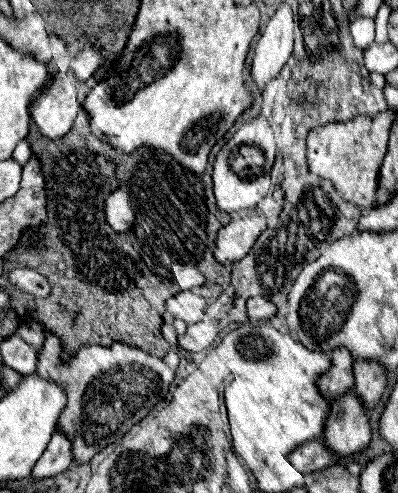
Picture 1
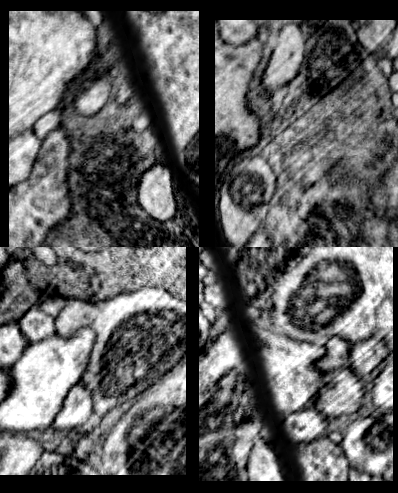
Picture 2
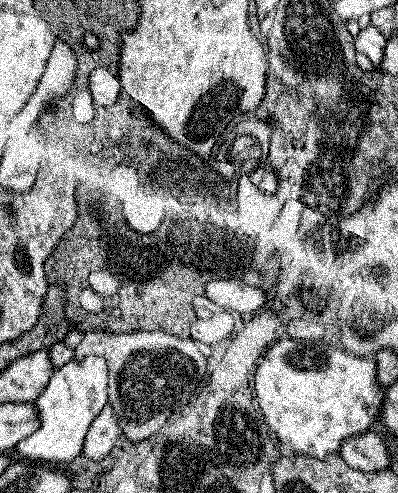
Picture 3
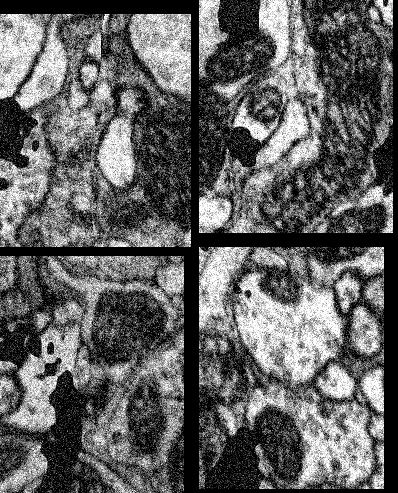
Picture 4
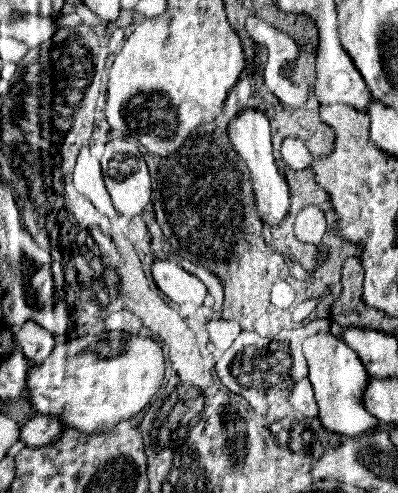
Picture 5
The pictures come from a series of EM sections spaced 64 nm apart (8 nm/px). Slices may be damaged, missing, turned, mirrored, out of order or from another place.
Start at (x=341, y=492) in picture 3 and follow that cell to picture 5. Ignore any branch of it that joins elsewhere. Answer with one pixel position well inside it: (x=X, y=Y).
(x=87, y=484)

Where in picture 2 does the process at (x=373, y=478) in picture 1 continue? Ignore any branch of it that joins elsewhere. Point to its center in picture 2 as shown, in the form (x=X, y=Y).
(x=387, y=435)

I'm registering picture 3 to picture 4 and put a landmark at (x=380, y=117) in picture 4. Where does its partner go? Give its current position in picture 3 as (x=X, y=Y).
(x=366, y=157)

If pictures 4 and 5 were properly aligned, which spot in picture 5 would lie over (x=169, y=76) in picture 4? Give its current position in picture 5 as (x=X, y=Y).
(x=211, y=109)

